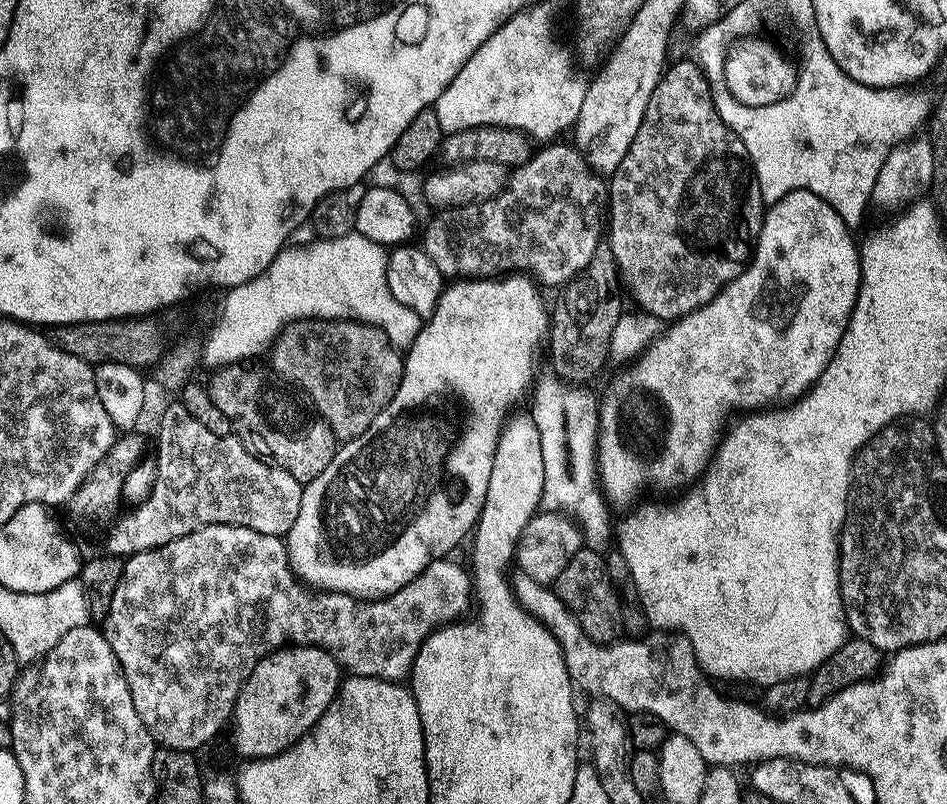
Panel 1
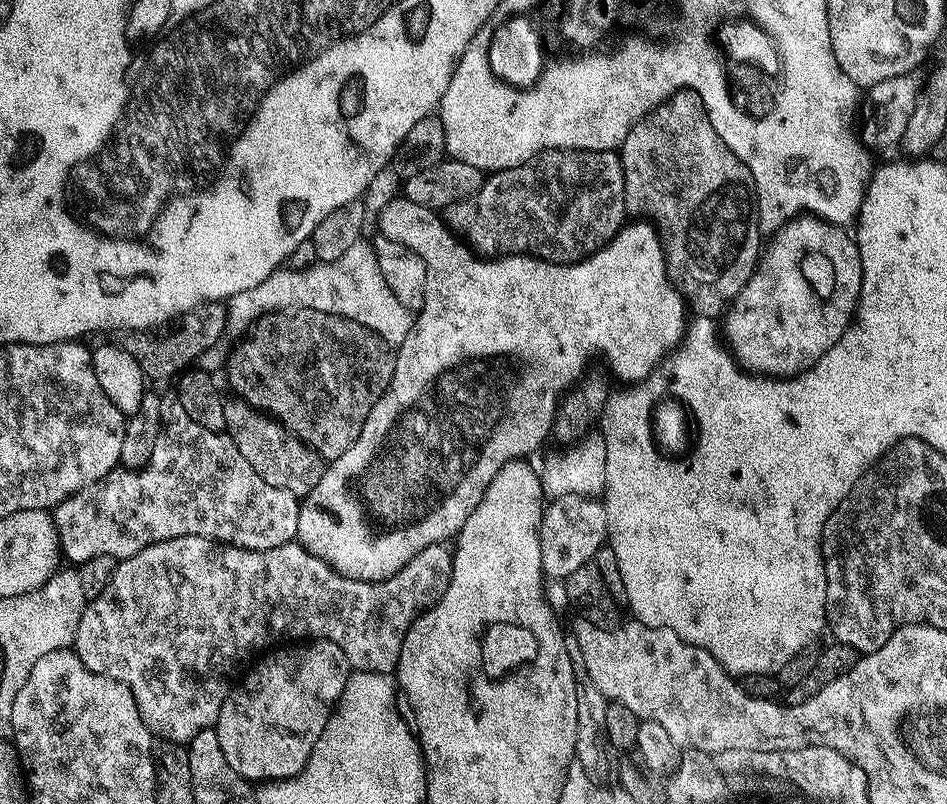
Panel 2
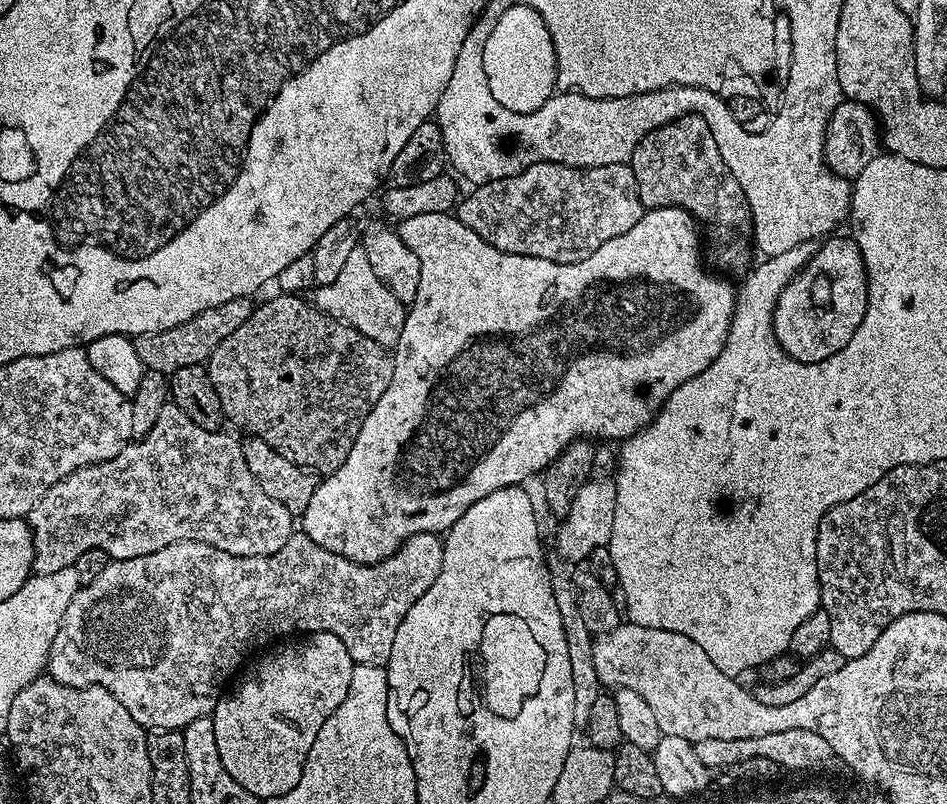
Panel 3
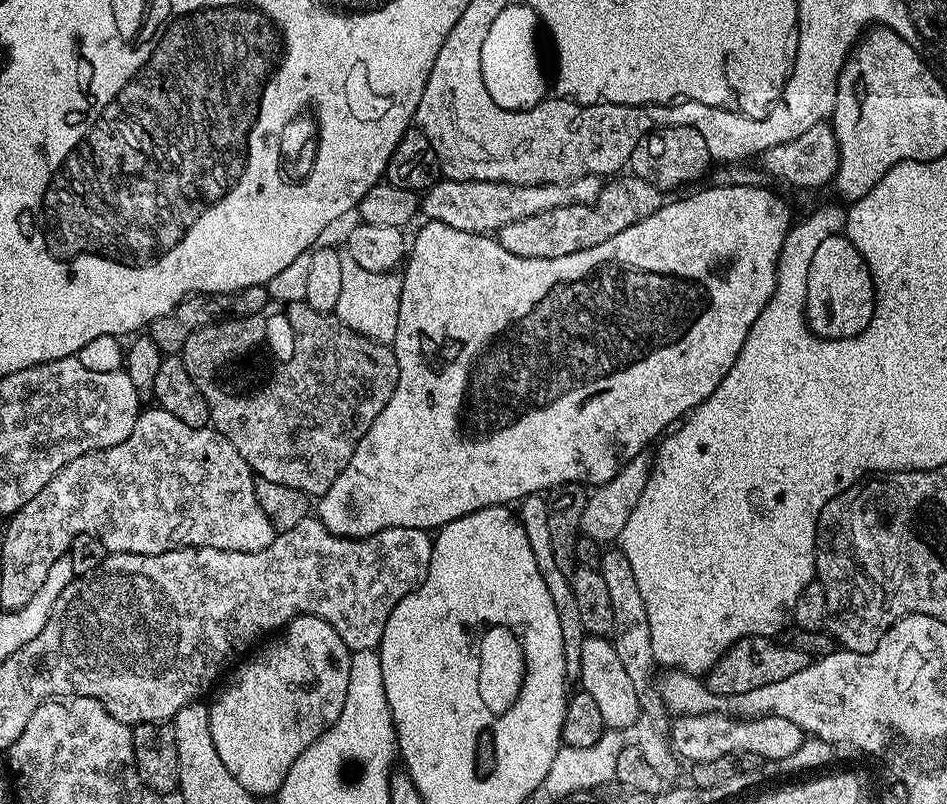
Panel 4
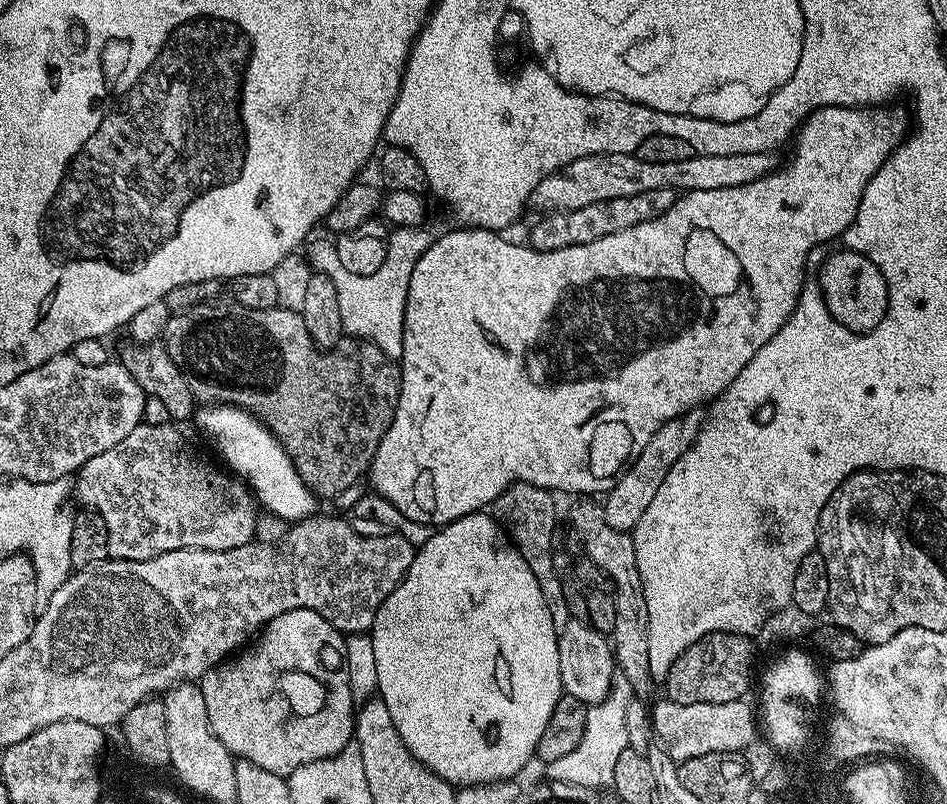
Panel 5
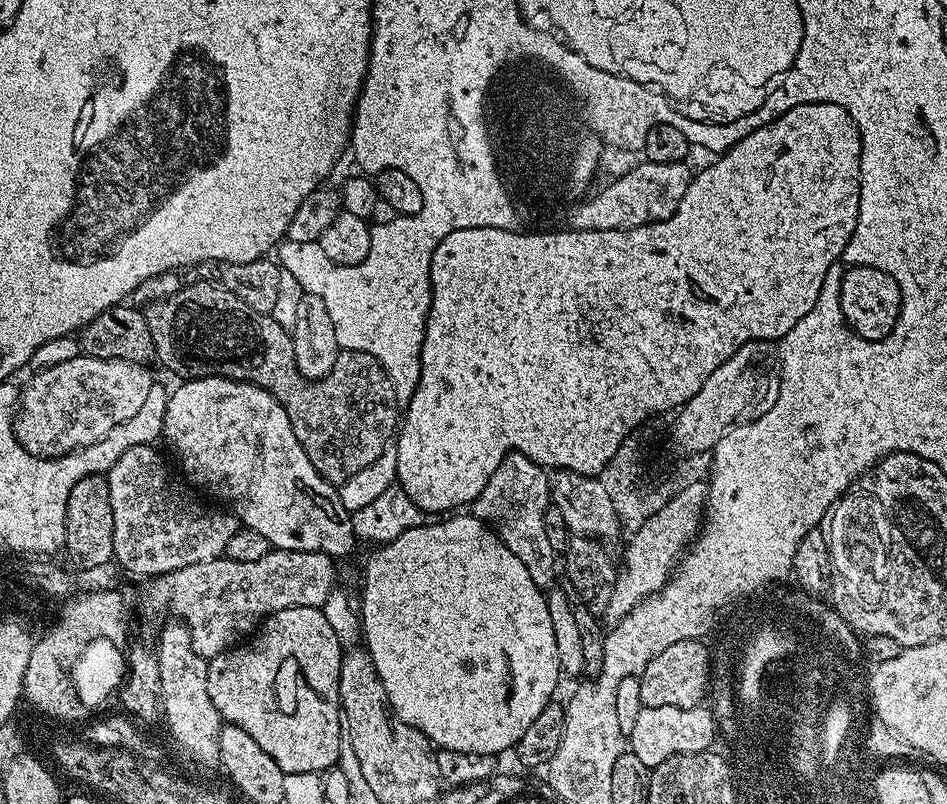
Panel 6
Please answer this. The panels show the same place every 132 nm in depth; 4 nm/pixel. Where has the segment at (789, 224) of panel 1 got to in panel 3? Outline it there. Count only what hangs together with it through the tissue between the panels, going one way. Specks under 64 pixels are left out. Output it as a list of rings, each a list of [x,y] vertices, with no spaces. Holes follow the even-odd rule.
[[[840,235],[825,239],[809,258],[808,265],[793,275],[776,299],[772,335],[776,347],[791,360],[813,364],[830,358],[830,354],[838,354],[864,317],[868,280],[864,276],[862,254],[851,238]]]

